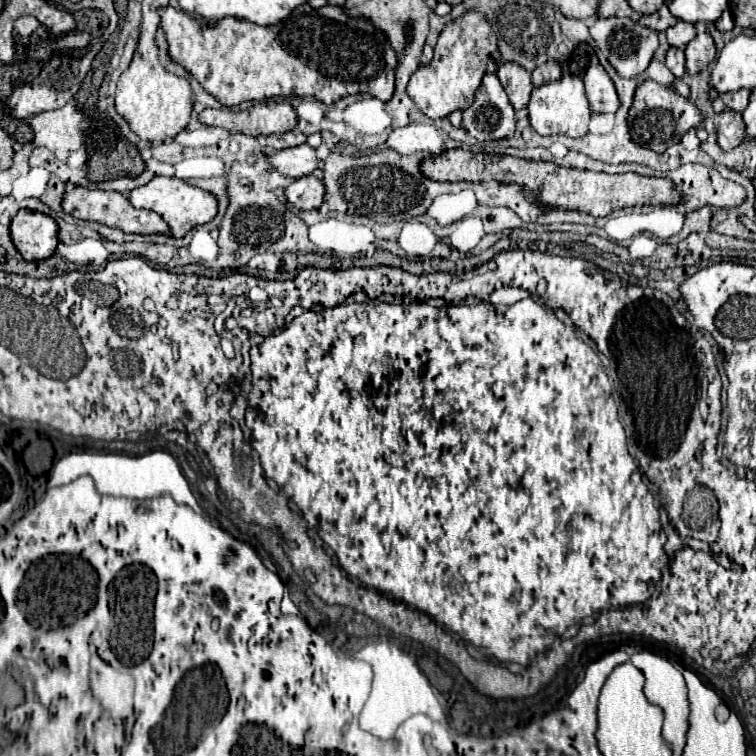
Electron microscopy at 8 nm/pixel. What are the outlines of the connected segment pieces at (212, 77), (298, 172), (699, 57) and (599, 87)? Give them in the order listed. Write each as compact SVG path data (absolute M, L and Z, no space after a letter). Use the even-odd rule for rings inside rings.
M308 4L298 6L280 26L258 26L246 20L222 18L214 28L202 28L192 16L172 6L160 8L162 30L166 32L170 58L184 66L222 106L238 106L242 102L254 102L274 96L314 96L324 104L334 104L344 96L372 94L382 102L388 102L396 90L396 66L400 62L396 50L388 42L382 30L372 26L372 20L364 16L350 16L342 6L324 6L314 10Z
M308 144L272 152L268 160L286 178L302 178L304 174L314 174L320 168L320 158Z
M696 24L698 34L696 38L686 46L686 72L690 76L700 74L708 64L712 64L716 60L716 48L714 48L714 40L708 34L704 24Z
M598 62L590 64L590 68L586 70L584 86L586 86L586 96L588 96L592 112L612 112L614 114L620 108L616 86L610 80L604 66L600 66Z

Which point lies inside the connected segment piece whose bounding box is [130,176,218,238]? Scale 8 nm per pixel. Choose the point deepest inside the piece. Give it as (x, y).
(183, 206)

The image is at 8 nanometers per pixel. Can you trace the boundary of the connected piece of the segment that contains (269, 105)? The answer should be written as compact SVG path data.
M268 100L264 104L254 104L250 110L232 112L228 108L204 110L200 114L200 122L208 126L220 126L228 132L242 132L250 136L268 136L274 132L290 132L298 124L298 116L288 102Z

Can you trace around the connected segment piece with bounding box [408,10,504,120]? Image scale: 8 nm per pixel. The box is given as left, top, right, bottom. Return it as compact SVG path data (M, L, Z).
M468 10L464 16L446 24L434 46L434 58L430 66L420 66L408 82L408 96L420 106L420 110L432 120L446 118L454 110L466 110L482 82L484 74L496 74L504 64L498 50L498 38L484 12Z

